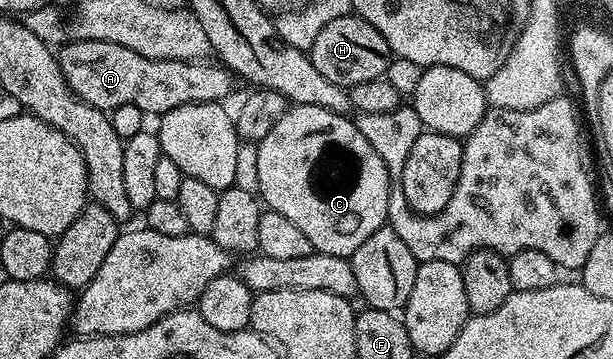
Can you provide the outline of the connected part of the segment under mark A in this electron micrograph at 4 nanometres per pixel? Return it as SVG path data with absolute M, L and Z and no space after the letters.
M98 39L69 41L62 51L56 52L56 57L69 88L87 105L95 105L95 109L106 113L113 113L116 107L138 107L160 117L179 105L221 103L235 84L229 68L217 61L148 59L123 49L123 45Z

